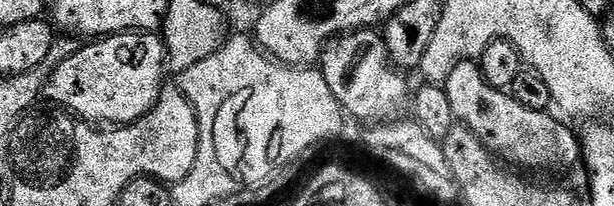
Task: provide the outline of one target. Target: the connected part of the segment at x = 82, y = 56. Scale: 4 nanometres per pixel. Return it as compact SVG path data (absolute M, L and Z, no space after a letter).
M130 32L127 34L117 34L117 35L108 35L89 43L86 43L85 47L81 50L72 51L67 60L59 66L59 68L53 70L50 75L49 82L46 83L46 91L48 93L53 92L53 100L59 105L60 109L66 110L68 113L71 113L74 117L81 119L82 121L87 121L91 124L108 124L111 126L118 125L129 125L133 122L137 122L145 114L148 114L152 110L154 104L161 97L161 91L164 89L165 80L163 80L163 74L165 72L165 66L167 70L167 51L165 49L164 39L155 32Z

